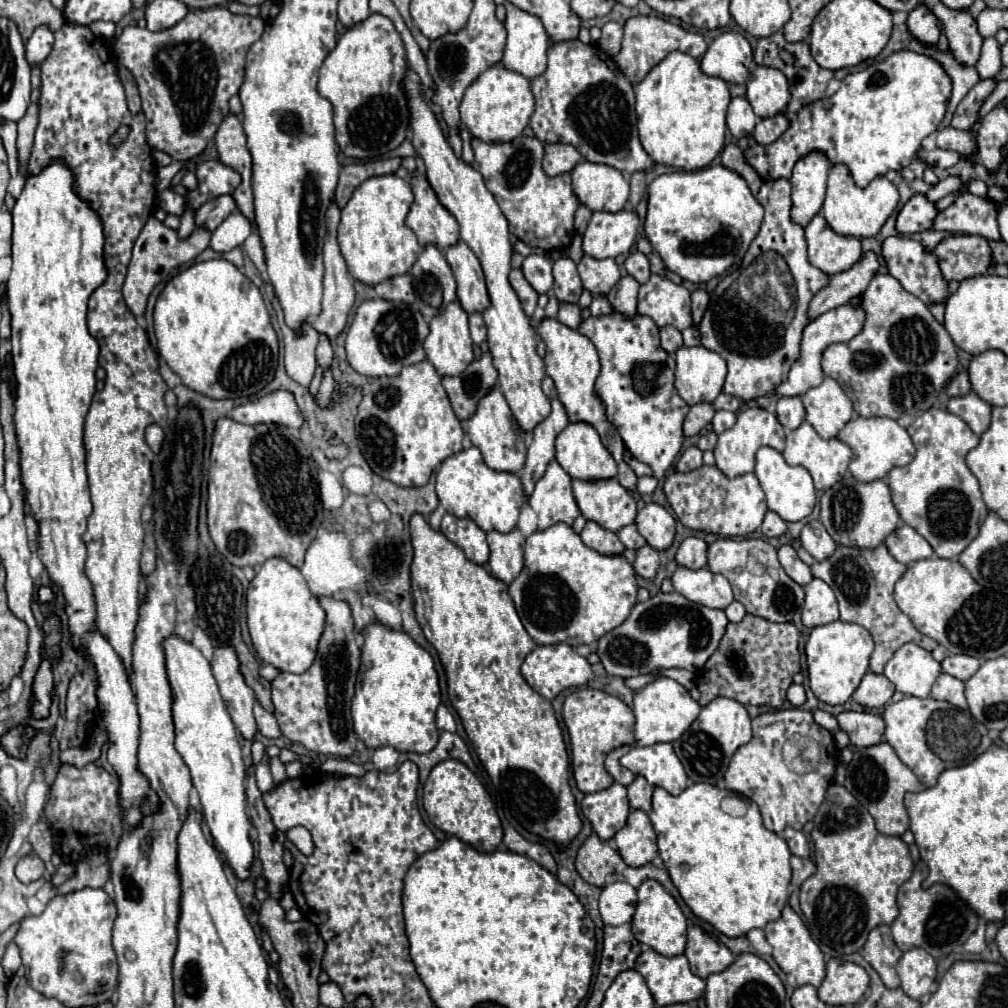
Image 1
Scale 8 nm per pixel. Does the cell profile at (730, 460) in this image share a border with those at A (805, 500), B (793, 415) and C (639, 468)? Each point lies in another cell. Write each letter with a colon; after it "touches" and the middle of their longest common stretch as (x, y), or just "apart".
A: touches (759, 448)
B: touches (779, 420)
C: apart

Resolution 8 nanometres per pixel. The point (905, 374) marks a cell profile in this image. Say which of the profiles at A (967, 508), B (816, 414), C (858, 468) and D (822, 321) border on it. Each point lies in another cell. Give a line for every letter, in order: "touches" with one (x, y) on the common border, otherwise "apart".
A: touches (923, 411)
B: touches (843, 391)
C: touches (877, 416)
D: touches (842, 342)

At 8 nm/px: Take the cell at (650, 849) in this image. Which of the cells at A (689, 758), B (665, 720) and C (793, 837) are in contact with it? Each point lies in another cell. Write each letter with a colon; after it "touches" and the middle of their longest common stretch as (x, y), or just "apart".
A: apart
B: apart
C: apart

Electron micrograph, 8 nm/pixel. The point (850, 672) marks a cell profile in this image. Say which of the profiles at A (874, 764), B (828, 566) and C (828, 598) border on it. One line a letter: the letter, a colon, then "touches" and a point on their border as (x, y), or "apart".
A: apart
B: touches (869, 634)
C: touches (825, 623)

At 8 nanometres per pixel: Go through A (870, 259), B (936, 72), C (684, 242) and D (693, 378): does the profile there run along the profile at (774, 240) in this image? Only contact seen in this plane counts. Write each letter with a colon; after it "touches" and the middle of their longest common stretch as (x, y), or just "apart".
A: touches (814, 296)
B: touches (777, 178)
C: touches (758, 230)
D: touches (721, 358)

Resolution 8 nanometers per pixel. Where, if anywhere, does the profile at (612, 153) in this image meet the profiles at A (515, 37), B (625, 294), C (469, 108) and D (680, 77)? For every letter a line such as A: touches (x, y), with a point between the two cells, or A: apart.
A: touches (544, 66)
B: apart
C: touches (534, 101)
D: touches (637, 127)

